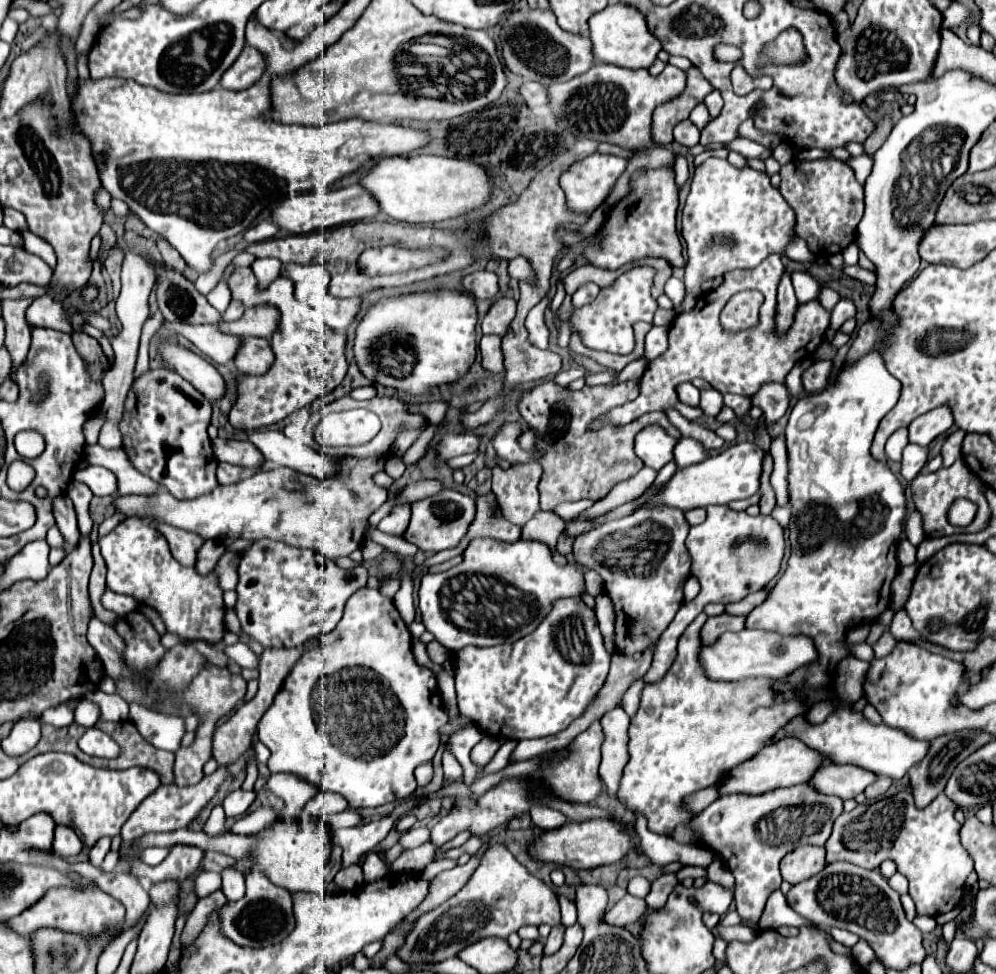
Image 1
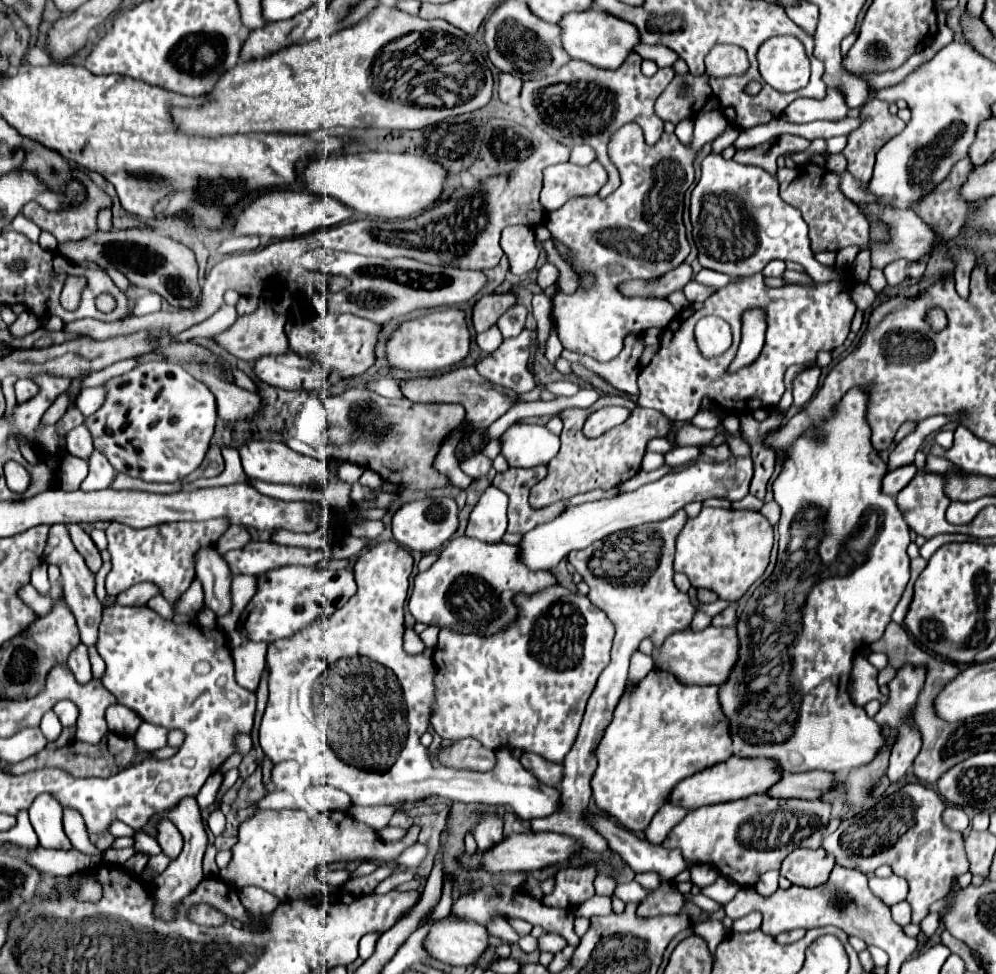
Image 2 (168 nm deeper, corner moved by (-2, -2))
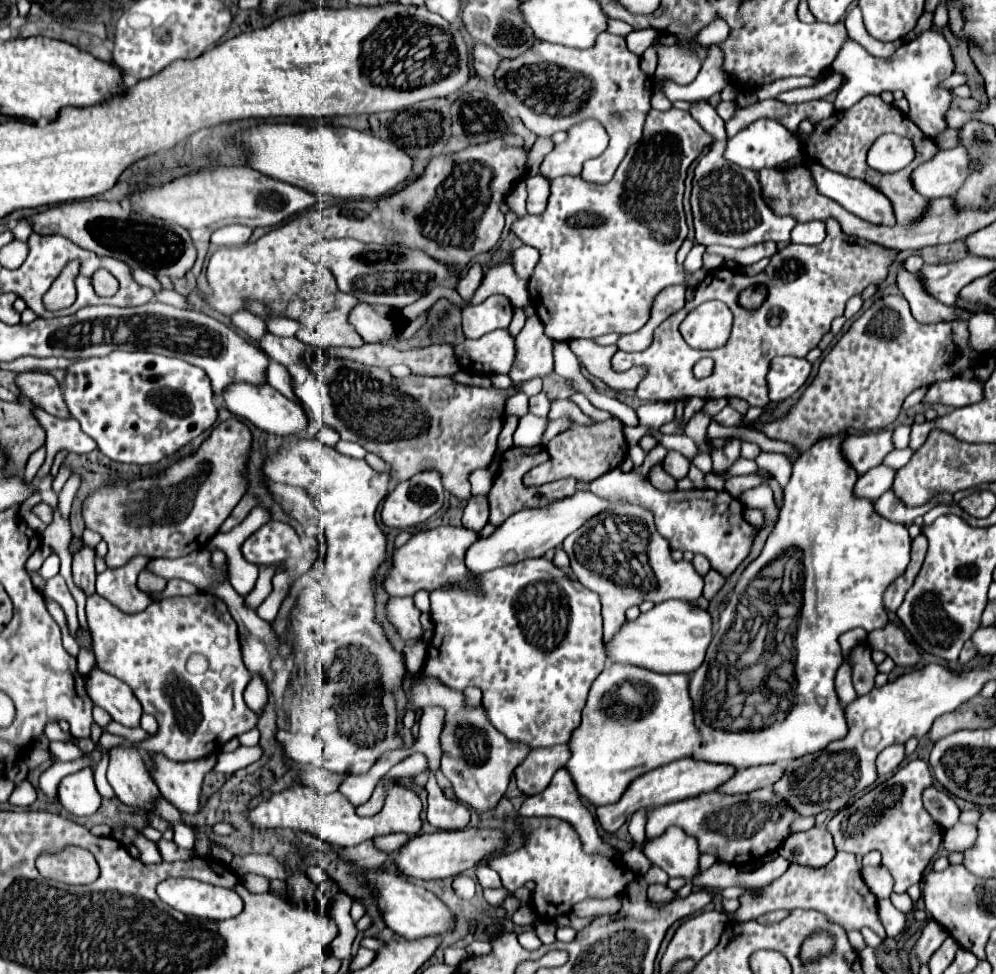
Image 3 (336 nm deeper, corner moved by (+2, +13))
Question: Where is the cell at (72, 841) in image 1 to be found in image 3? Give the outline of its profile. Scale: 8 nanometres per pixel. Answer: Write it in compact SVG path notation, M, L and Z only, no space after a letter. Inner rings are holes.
M93 768L69 774L59 784L59 800L63 808L75 816L91 816L101 804L101 794L93 782Z

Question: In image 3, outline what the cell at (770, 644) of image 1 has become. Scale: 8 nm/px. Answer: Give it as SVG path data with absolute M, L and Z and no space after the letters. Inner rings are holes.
M667 600L639 614L635 620L625 620L617 636L603 644L611 662L635 664L663 674L691 674L705 660L705 650L713 638L711 616L685 600Z

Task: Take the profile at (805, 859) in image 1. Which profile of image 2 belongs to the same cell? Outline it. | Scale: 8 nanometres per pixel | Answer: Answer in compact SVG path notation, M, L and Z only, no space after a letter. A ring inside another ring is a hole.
M797 849L791 851L781 865L781 875L793 885L819 887L827 881L835 859L825 849Z

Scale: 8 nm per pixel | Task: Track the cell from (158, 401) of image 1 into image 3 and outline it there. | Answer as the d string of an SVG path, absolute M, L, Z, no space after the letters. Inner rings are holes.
M111 352L103 358L85 358L65 368L63 398L69 412L79 420L81 430L97 442L97 448L115 462L127 464L155 464L173 454L189 440L211 428L217 420L217 406L207 374L177 358L167 358L151 352Z

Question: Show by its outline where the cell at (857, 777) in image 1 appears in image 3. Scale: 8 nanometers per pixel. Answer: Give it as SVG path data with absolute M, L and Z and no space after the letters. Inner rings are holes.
M775 764L751 766L751 768L737 770L717 790L725 792L725 794L745 794L745 792L753 792L757 788L765 788L765 786L777 782L781 778L781 774L783 774L783 770L779 766L775 766Z

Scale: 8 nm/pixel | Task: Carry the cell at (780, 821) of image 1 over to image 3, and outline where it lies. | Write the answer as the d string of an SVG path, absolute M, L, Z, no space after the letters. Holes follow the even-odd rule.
M761 788L749 794L725 796L719 792L705 792L695 798L651 808L647 812L645 838L653 840L669 826L679 826L687 836L693 836L699 844L701 854L713 854L721 862L741 866L745 862L761 860L763 856L775 852L789 834L789 824L797 814L773 794L771 788Z

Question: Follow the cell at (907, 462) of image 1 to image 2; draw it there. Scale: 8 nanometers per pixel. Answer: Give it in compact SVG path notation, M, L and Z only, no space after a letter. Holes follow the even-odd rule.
M911 463L909 467L897 467L889 471L883 479L883 491L889 495L897 495L903 487L907 487L907 483L915 477L915 473L917 473L915 463Z

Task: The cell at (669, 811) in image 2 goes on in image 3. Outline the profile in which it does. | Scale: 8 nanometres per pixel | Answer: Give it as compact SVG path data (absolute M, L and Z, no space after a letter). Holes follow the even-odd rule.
M647 810L635 812L629 822L629 834L637 846L641 846L645 842L645 814L647 814Z

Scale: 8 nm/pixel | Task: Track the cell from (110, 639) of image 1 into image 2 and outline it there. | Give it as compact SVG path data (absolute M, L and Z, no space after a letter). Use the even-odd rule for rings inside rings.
M51 525L47 547L45 547L45 561L53 563L61 569L61 581L63 581L63 589L65 589L65 603L77 619L77 627L79 627L79 633L81 633L81 643L87 645L87 647L95 647L97 637L99 637L99 623L101 623L101 615L103 615L103 605L95 597L95 573L89 571L89 567L85 565L85 559L81 559L81 555L73 547L65 525Z

